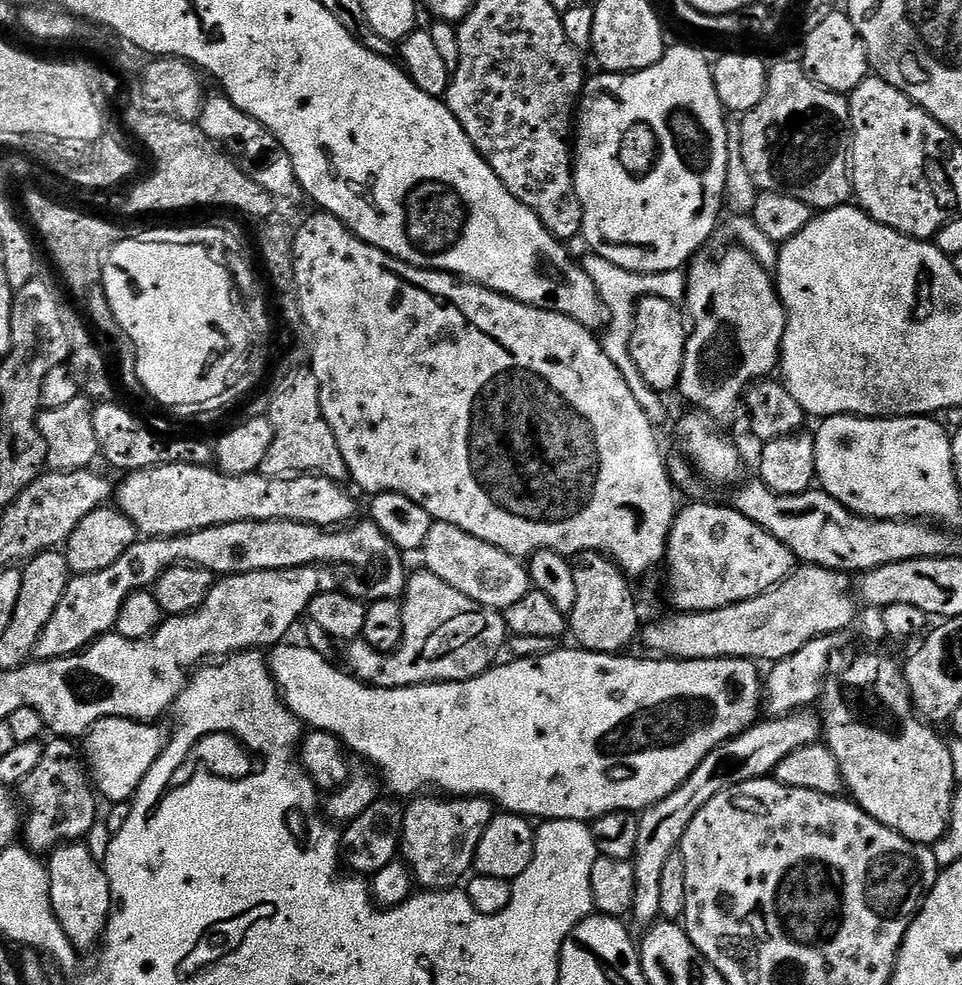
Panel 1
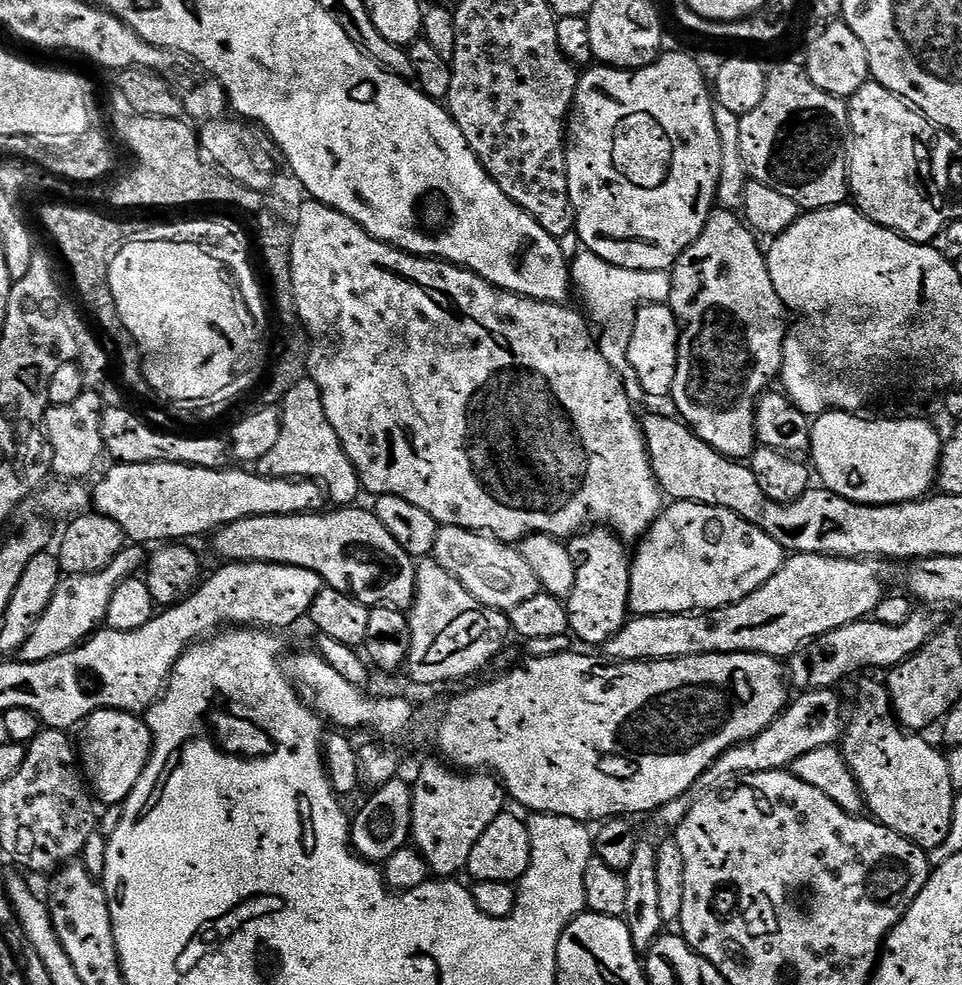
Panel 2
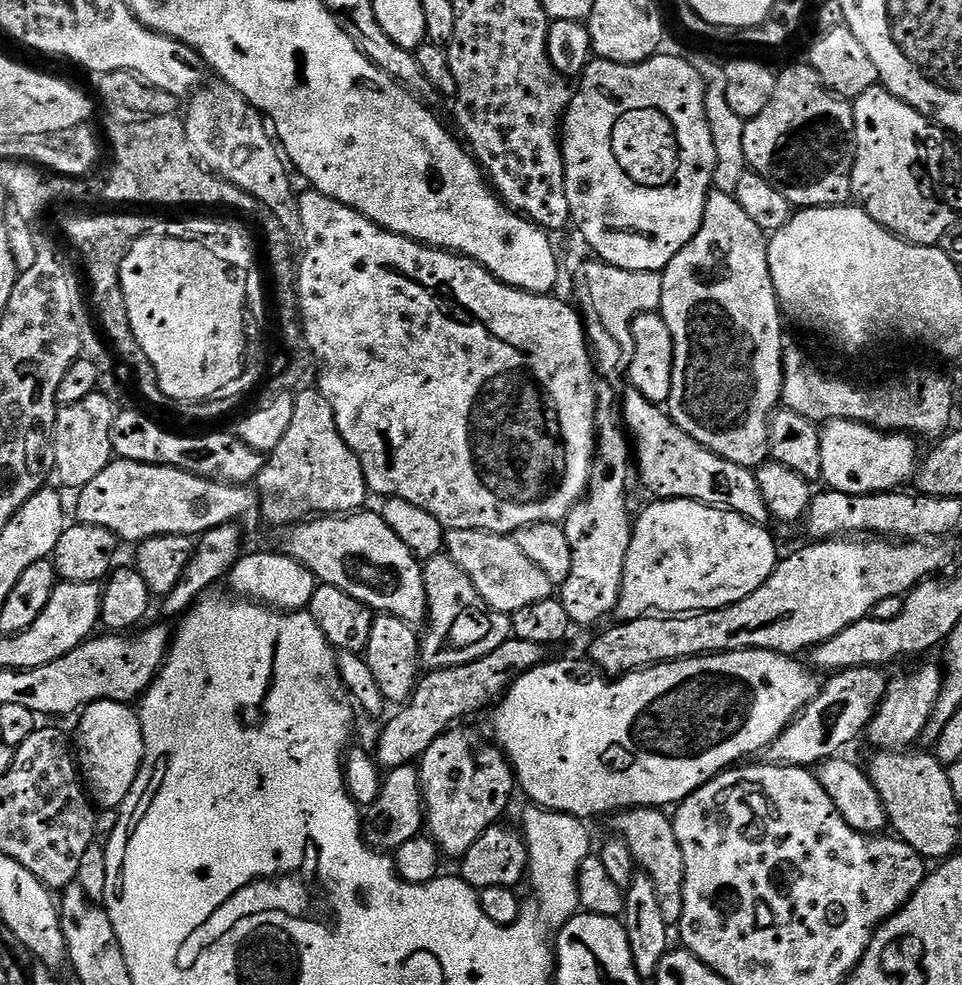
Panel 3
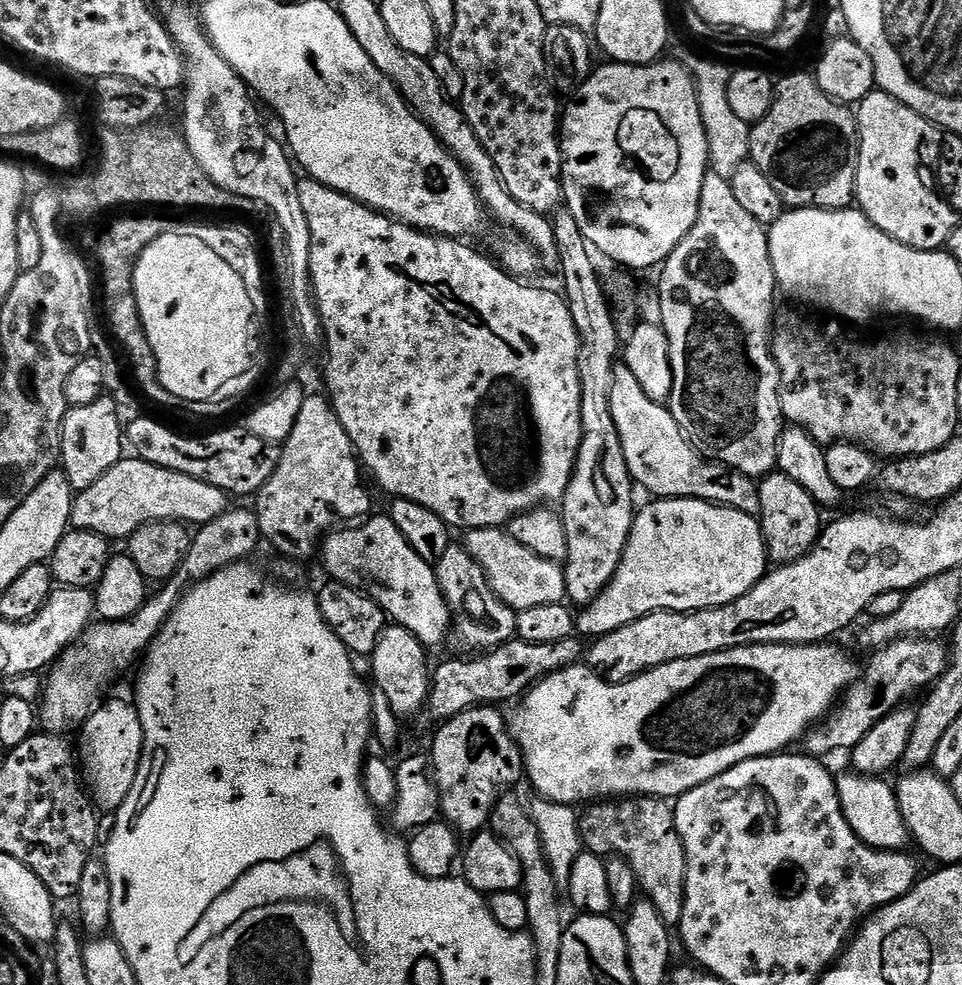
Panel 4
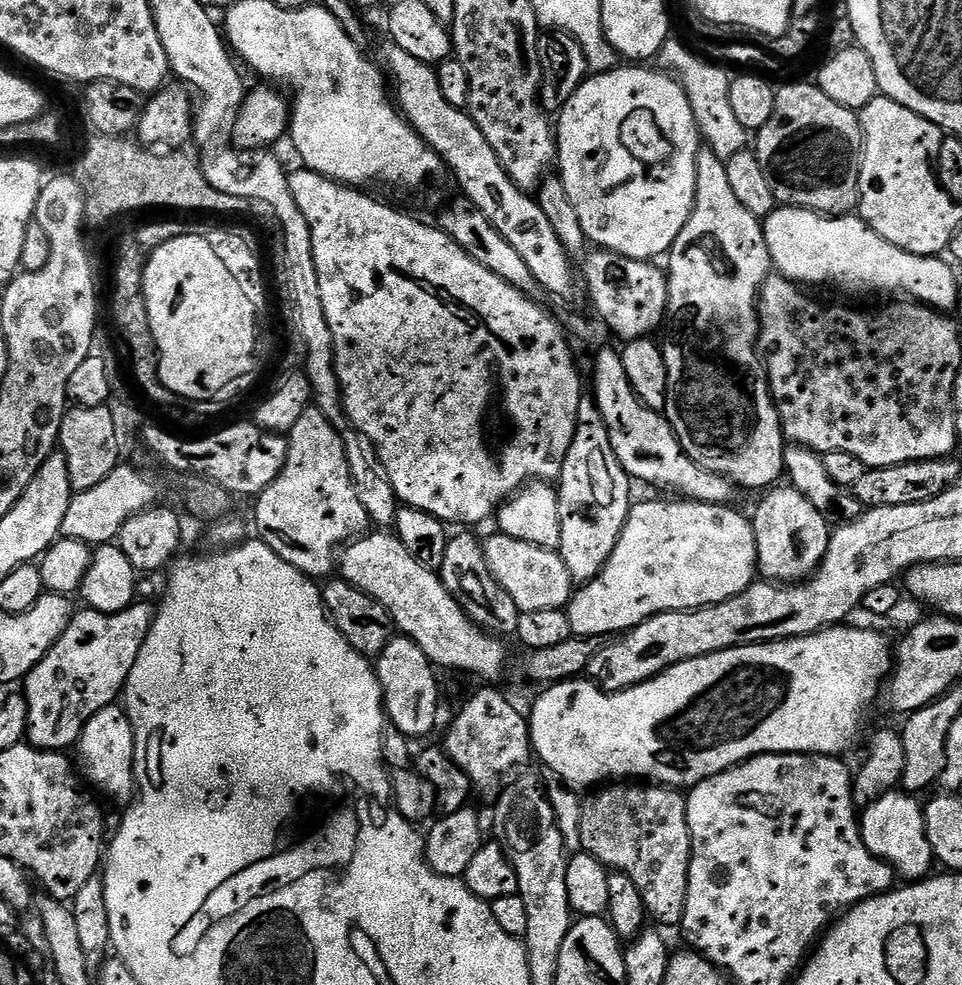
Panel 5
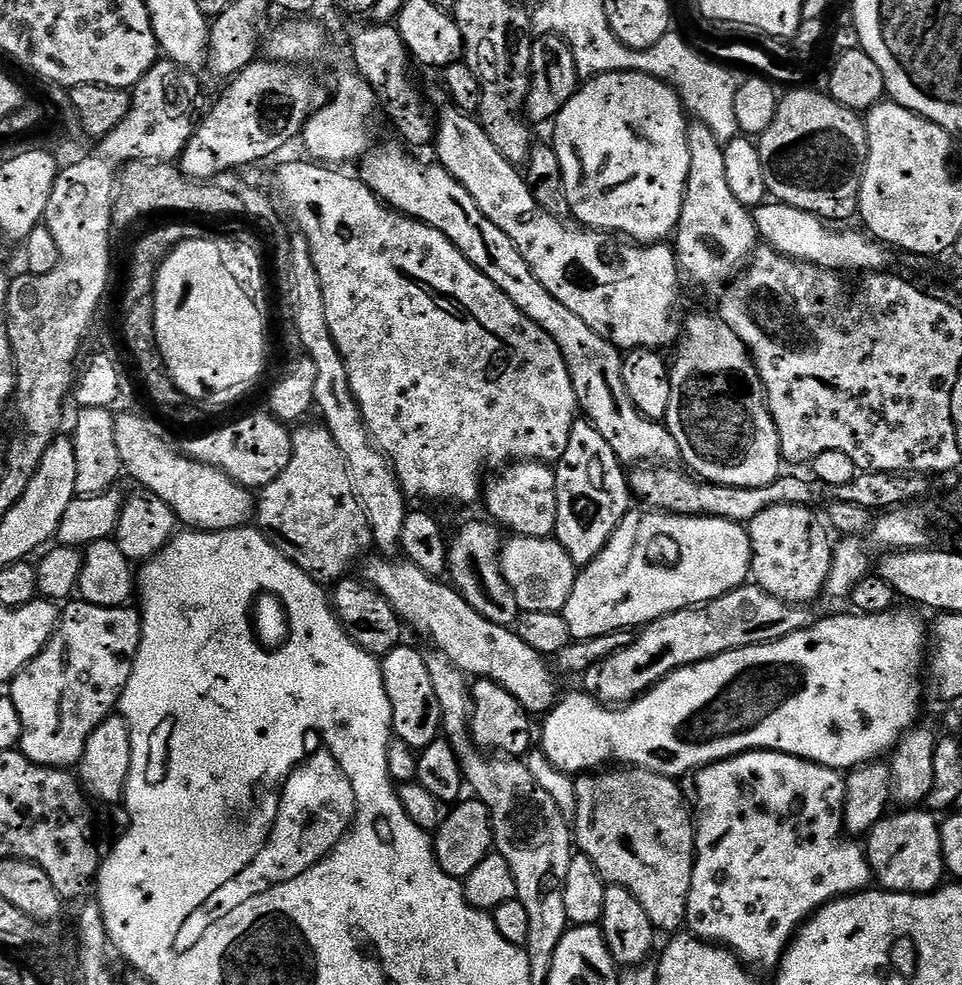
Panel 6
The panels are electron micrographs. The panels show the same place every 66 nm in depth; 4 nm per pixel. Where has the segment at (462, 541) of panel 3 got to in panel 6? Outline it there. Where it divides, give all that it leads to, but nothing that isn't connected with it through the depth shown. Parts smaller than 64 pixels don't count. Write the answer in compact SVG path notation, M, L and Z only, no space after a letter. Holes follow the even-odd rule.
M513 535L503 541L500 549L502 574L510 586L521 612L546 610L563 612L570 590L574 590L578 566L554 538L530 538Z

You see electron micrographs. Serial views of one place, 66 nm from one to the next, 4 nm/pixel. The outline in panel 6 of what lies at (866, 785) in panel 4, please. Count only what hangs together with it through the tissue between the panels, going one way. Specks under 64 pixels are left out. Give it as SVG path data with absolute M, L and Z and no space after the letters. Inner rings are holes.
M900 810L895 814L885 815L866 833L866 855L873 881L885 892L935 892L946 880L941 821L928 810Z

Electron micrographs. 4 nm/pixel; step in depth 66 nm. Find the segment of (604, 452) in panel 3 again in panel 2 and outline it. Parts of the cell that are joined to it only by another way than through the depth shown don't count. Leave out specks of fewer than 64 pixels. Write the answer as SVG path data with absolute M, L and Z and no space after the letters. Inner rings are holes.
M592 526L571 537L568 549L576 563L574 590L568 599L568 627L571 635L584 644L602 646L614 638L630 619L630 552L616 532L604 526Z

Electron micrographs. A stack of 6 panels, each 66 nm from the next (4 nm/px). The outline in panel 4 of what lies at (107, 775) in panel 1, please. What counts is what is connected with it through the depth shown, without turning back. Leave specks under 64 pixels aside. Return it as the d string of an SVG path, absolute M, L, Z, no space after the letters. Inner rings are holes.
M108 700L96 705L88 721L79 729L78 767L85 789L101 813L119 813L134 786L138 766L144 749L142 722L136 713L135 703L124 700Z

